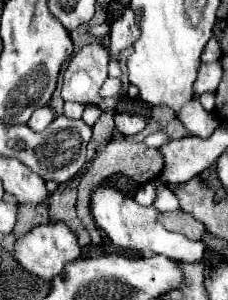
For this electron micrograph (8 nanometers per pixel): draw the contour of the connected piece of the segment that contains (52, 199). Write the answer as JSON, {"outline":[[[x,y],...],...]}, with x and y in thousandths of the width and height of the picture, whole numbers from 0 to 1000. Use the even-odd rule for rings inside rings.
{"outline":[[[320,590],[294,610],[268,610],[250,623],[241,643],[215,650],[215,723],[224,737],[276,737],[294,743],[303,763],[320,763],[320,777],[346,797],[346,823],[373,823],[399,797],[390,777],[373,770],[373,757],[355,750],[338,710],[329,710],[329,663],[338,663],[338,617],[346,617],[346,590]]]}

